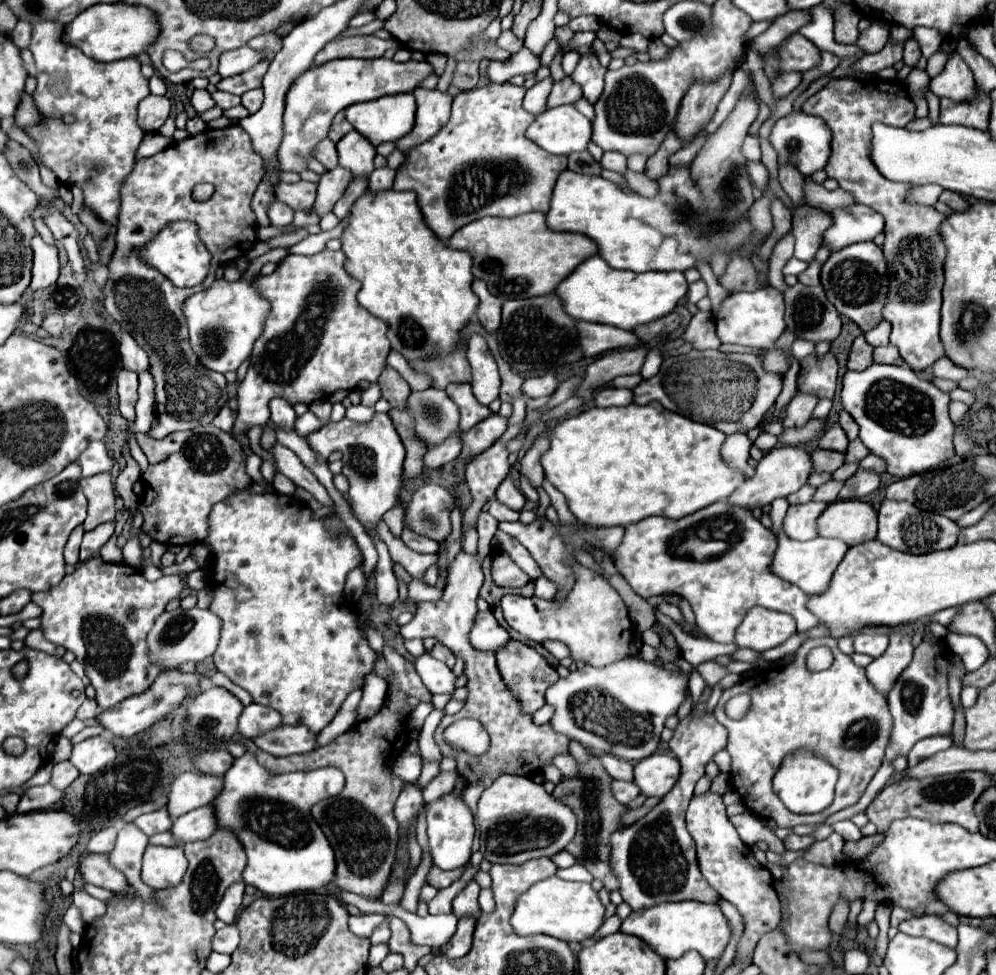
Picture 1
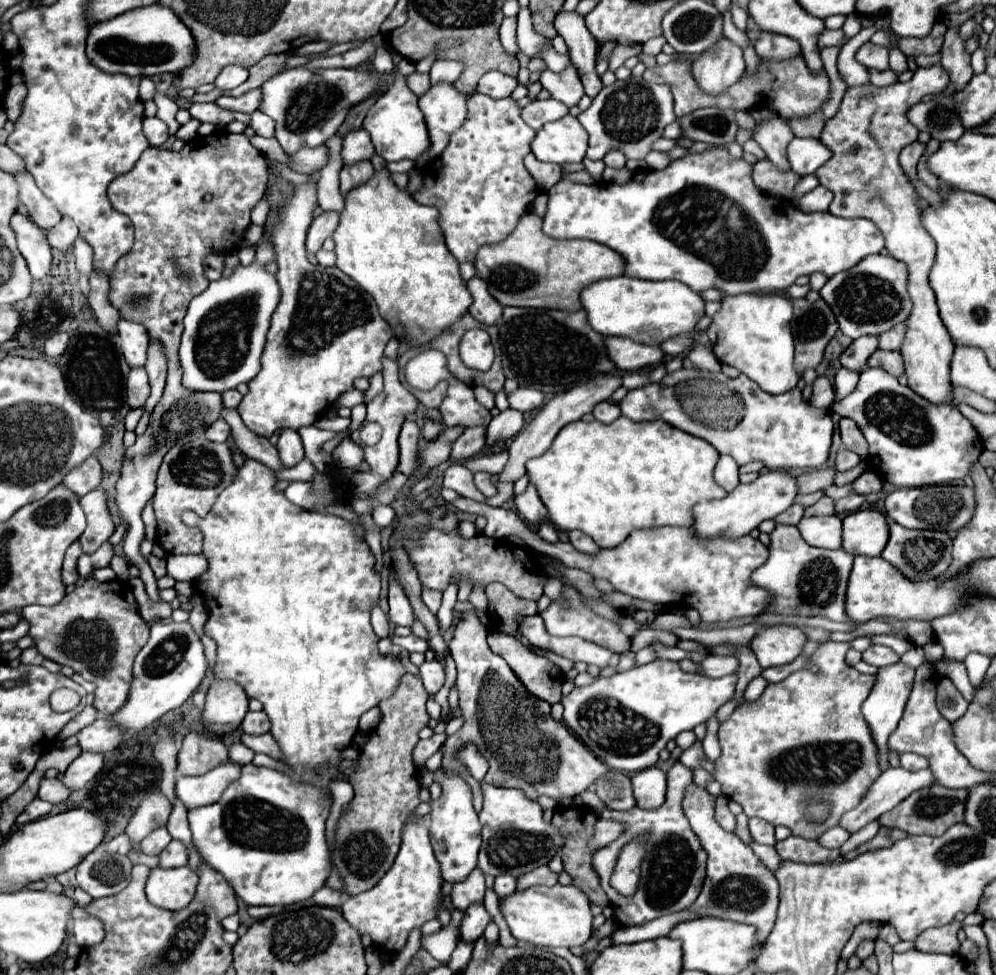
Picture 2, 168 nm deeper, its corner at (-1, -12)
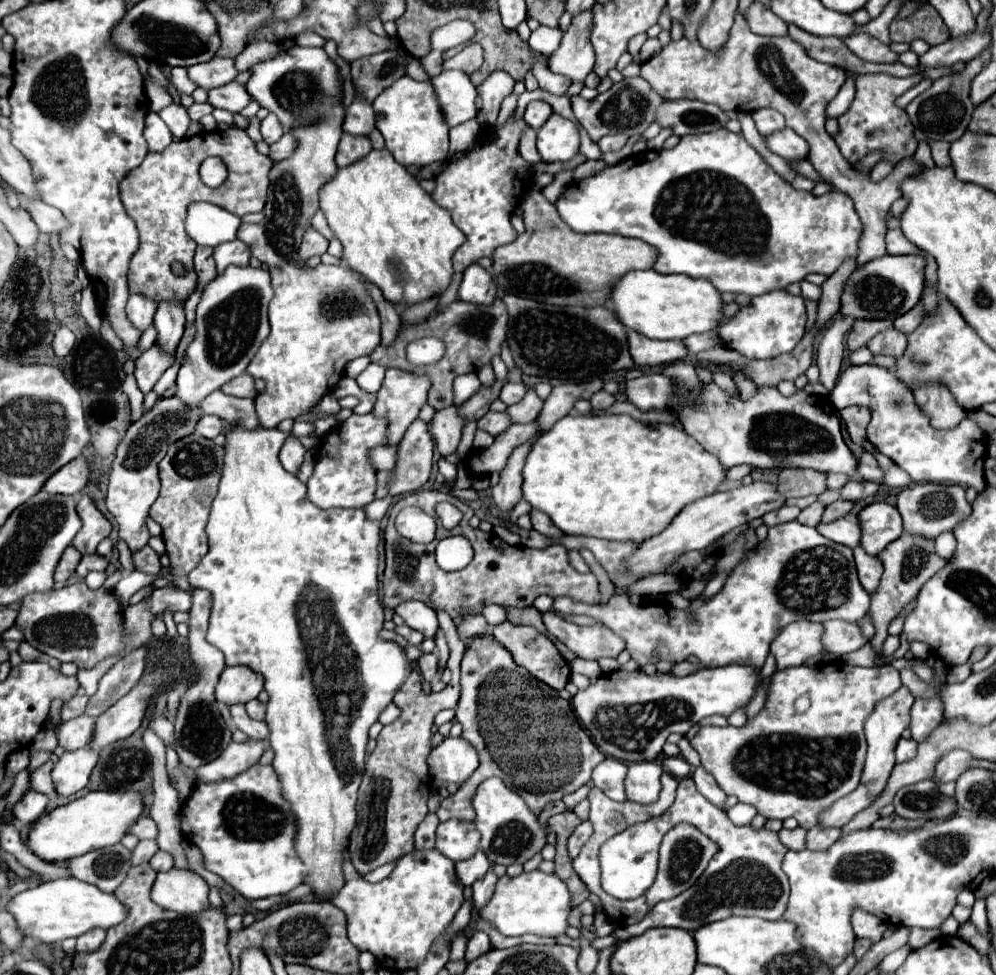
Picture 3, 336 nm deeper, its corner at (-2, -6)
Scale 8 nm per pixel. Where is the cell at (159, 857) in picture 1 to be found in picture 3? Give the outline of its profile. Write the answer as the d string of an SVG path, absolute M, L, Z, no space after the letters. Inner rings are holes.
M172 868L168 872L158 872L158 878L152 888L152 900L178 914L200 914L210 908L208 890L204 878L190 870Z

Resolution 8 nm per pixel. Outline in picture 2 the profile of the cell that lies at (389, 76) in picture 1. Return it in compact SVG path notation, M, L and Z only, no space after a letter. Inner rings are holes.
M291 68L275 78L267 80L263 88L263 100L259 110L271 116L275 124L275 138L287 154L293 154L301 148L317 148L323 146L343 124L351 106L343 106L343 102L357 100L339 100L339 98L367 98L381 96L393 82L393 74L375 74L373 70L359 68L335 68L335 70L317 70L311 74L305 68Z

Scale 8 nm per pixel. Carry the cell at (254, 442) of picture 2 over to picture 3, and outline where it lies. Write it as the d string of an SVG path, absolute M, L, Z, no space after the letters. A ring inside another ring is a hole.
M214 390L202 400L202 412L220 416L228 424L244 424L246 428L258 426L254 402L250 398L228 396L222 390Z

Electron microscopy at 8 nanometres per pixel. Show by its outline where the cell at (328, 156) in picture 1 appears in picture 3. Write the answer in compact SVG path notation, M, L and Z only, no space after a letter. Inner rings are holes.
M284 134L276 144L270 146L270 158L274 162L280 162L282 158L288 158L296 148L296 140L292 134Z

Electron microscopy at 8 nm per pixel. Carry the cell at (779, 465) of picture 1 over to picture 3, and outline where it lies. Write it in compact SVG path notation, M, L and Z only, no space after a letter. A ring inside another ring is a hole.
M752 482L750 486L740 486L736 490L728 492L714 492L712 496L706 496L694 504L688 504L676 518L674 522L658 536L652 536L644 540L628 558L626 558L626 568L632 576L644 578L650 574L662 572L672 560L678 556L692 552L692 550L704 550L718 538L722 538L726 532L730 532L736 526L748 524L754 518L764 516L770 510L776 510L784 504L784 496L776 492L776 486L768 482Z

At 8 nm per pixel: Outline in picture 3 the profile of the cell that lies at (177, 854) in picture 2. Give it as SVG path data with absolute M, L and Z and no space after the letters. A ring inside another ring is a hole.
M158 850L158 852L150 858L150 866L152 866L156 872L166 872L166 870L170 870L170 868L174 866L174 858L172 858L168 852Z

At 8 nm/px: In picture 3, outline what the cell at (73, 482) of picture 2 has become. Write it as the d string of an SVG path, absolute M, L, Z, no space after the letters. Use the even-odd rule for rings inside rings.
M84 456L74 458L66 466L62 466L58 472L54 472L42 486L42 492L48 494L76 494L86 486L88 480L88 462Z

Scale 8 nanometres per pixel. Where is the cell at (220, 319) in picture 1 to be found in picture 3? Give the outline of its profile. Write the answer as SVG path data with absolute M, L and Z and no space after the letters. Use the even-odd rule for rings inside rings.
M228 266L204 290L196 310L196 338L188 346L188 360L178 370L176 392L186 406L196 408L212 390L240 376L268 336L268 302L272 298L270 274L262 268Z

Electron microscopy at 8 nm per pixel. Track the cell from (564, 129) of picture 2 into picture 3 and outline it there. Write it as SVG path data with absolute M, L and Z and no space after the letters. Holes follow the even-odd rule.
M552 114L546 124L538 130L536 148L542 162L568 162L578 154L580 134L574 122Z

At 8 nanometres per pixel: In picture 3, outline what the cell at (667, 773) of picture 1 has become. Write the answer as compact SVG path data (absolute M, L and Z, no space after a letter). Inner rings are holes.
M632 762L624 780L626 796L638 804L656 802L660 794L662 766L658 762Z

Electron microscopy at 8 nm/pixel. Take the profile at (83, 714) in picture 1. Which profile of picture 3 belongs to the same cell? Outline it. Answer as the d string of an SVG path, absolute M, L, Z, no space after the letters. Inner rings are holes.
M74 696L70 702L66 702L62 706L62 722L68 722L76 716L82 716L84 708L86 708L86 702L88 702L88 696Z

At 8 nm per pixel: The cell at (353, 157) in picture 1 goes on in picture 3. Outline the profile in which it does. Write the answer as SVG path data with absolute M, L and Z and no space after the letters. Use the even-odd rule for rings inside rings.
M356 94L346 110L344 132L350 134L370 134L374 130L374 108L362 94Z

